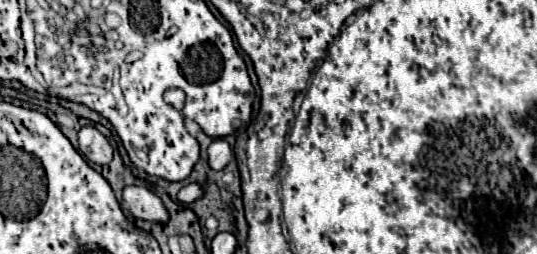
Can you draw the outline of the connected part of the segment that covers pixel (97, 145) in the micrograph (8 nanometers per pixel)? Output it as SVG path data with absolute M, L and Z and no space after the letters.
M93 125L79 131L79 149L95 165L107 165L107 161L113 159L113 149L109 141Z

